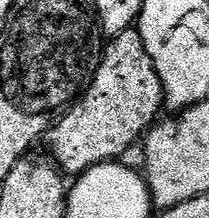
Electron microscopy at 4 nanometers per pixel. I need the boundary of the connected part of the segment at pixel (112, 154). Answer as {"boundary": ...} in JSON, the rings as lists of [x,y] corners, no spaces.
{"boundary":[[[126,29],[110,38],[101,67],[86,93],[51,126],[50,156],[67,175],[78,175],[94,165],[122,158],[122,153],[133,148],[135,140],[156,124],[159,108],[164,105],[163,84],[139,30]]]}

